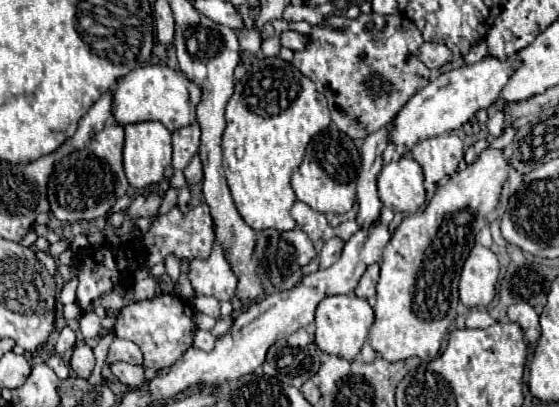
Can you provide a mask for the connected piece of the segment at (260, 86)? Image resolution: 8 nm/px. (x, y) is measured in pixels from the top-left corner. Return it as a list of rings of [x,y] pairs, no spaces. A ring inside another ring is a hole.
[[[262,57],[256,59],[248,73],[236,81],[234,93],[226,105],[226,129],[222,135],[222,167],[226,173],[226,181],[232,193],[232,199],[238,207],[242,219],[254,229],[276,229],[290,231],[296,227],[296,221],[290,215],[292,205],[296,203],[296,193],[290,185],[292,173],[300,167],[304,159],[306,145],[310,139],[330,125],[330,111],[326,105],[326,97],[316,91],[316,85],[302,75],[292,63],[280,57]]]

